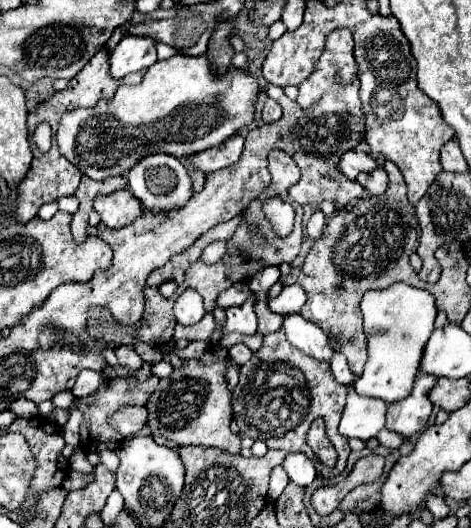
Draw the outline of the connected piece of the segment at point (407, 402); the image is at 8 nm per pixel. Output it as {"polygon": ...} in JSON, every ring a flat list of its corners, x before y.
{"polygon":[[419,375,413,391,391,405,387,405,387,429,401,433,405,439,413,439,427,423,431,415,431,401,427,399,429,389,435,385,435,379]]}

